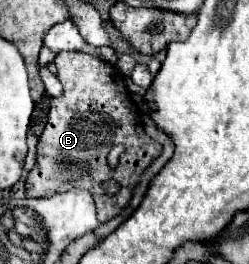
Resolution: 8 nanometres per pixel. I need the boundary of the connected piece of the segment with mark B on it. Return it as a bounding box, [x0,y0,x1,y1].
[26,50,162,222]

